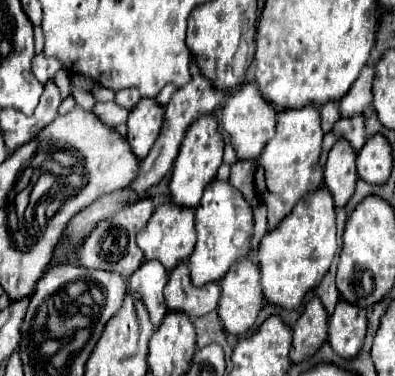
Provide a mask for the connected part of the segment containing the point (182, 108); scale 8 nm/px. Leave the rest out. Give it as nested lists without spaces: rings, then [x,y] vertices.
[[[189,66],[189,72],[191,72],[191,82],[177,88],[169,100],[169,104],[165,106],[165,122],[163,122],[163,128],[161,128],[161,134],[157,138],[157,142],[153,144],[149,156],[141,162],[139,170],[137,170],[137,178],[125,186],[123,190],[131,190],[133,198],[143,198],[153,186],[157,186],[171,170],[173,170],[173,162],[179,154],[179,148],[181,148],[181,142],[185,138],[185,132],[187,128],[199,118],[199,116],[205,116],[205,114],[211,114],[215,108],[223,106],[225,102],[225,94],[213,94],[213,86],[209,86],[209,82],[205,82],[205,78],[201,78],[197,66]]]

